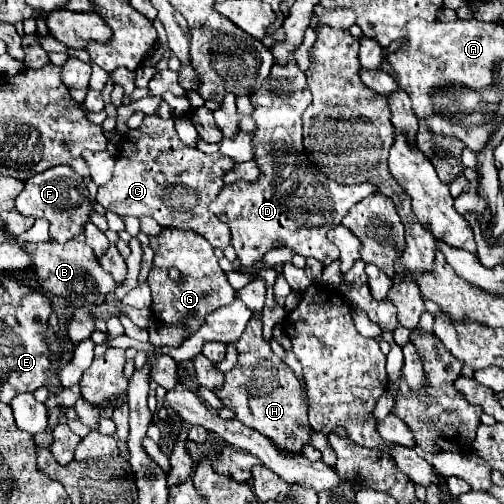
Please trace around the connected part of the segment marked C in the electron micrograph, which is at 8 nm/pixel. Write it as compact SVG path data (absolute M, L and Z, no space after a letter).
M162 104L156 114L144 118L140 128L130 130L122 138L114 176L108 184L98 188L96 200L104 210L118 216L152 216L160 226L190 228L204 236L214 248L224 250L230 246L230 230L208 210L208 206L224 188L224 174L228 174L234 164L236 162L222 152L204 154L178 140L172 112Z

